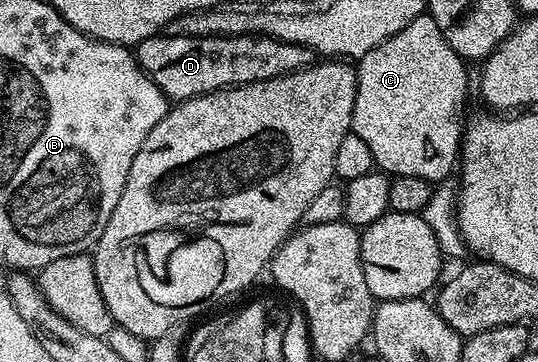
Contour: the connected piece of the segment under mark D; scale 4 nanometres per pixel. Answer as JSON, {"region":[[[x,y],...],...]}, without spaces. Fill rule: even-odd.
{"region":[[[158,33],[136,44],[135,58],[159,85],[170,101],[194,99],[224,87],[237,87],[240,83],[267,81],[280,75],[290,75],[302,67],[310,67],[315,55],[299,43],[285,43],[271,35],[250,33],[248,35],[185,35]]]}

